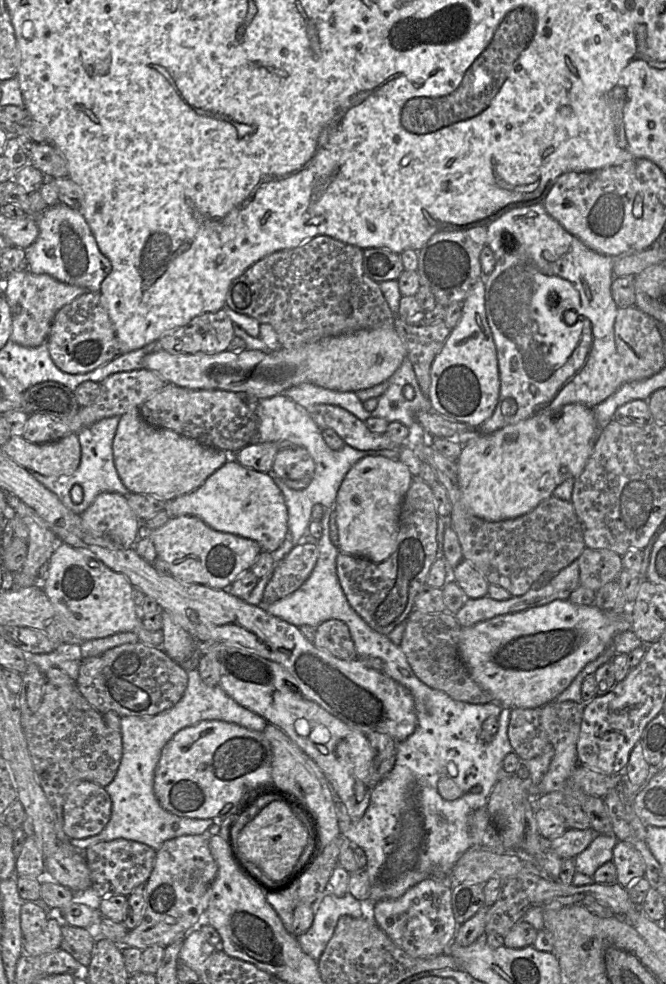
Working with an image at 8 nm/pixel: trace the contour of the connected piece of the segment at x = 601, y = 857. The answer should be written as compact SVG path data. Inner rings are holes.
M598 835L575 857L576 872L592 877L598 868L613 860L613 850L618 842L614 835Z

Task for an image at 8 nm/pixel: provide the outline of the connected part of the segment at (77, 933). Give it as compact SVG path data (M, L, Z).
M67 923L62 924L61 932L60 948L69 953L80 964L88 967L95 945L94 937L85 928L71 926Z

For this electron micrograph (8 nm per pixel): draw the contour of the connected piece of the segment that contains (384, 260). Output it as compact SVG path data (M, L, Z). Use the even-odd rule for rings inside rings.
M363 248L366 274L375 282L398 279L404 271L400 253L387 248Z

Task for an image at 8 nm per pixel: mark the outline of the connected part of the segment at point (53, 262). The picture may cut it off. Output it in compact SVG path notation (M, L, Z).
M59 203L48 207L37 218L39 235L35 242L26 249L26 269L33 274L48 274L56 280L78 287L84 287L89 292L99 292L102 282L111 272L110 260L100 251L95 236L80 211Z

